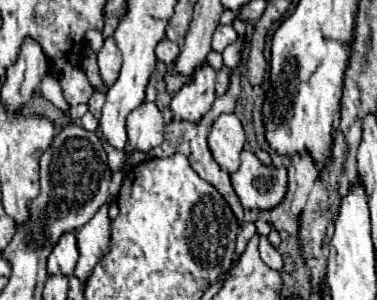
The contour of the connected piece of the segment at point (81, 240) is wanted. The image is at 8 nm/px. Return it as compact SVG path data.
M116 199L104 203L98 209L98 213L84 227L76 231L80 259L76 263L74 275L82 283L90 277L92 269L100 263L100 259L110 251L110 217L108 217L110 203L116 203Z

